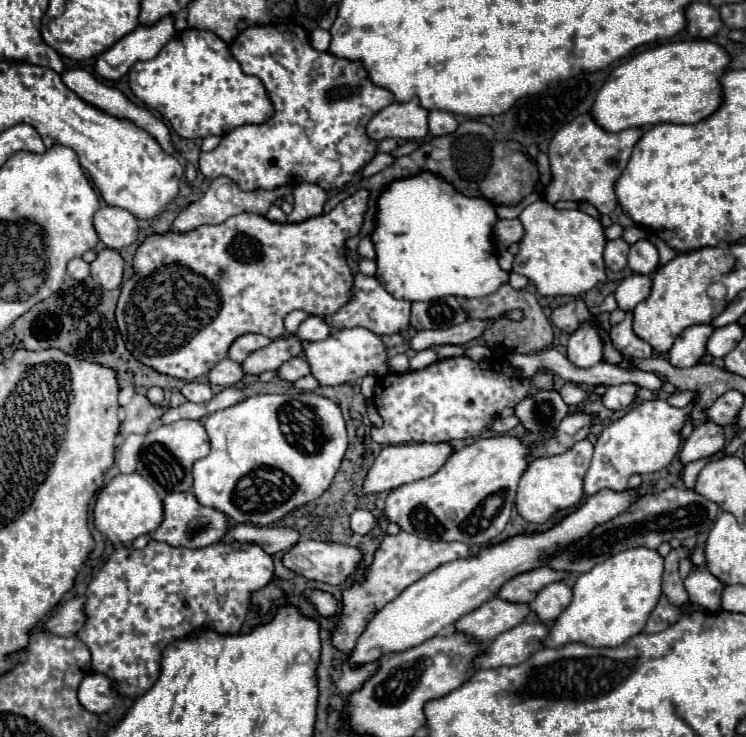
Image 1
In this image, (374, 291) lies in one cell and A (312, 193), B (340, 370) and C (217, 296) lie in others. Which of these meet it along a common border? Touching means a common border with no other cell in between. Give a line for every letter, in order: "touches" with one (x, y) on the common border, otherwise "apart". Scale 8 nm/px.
A: apart
B: touches (356, 327)
C: touches (347, 302)

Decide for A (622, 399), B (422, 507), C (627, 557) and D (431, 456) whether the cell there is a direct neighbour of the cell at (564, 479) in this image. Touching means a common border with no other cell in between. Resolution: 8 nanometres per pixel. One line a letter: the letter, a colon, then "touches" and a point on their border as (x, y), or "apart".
A: apart
B: touches (518, 482)
C: apart
D: apart

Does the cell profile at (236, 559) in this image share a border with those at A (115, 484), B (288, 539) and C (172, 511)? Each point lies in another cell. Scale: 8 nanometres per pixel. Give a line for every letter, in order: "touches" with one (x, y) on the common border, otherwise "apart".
A: touches (122, 544)
B: touches (251, 543)
C: touches (183, 547)

